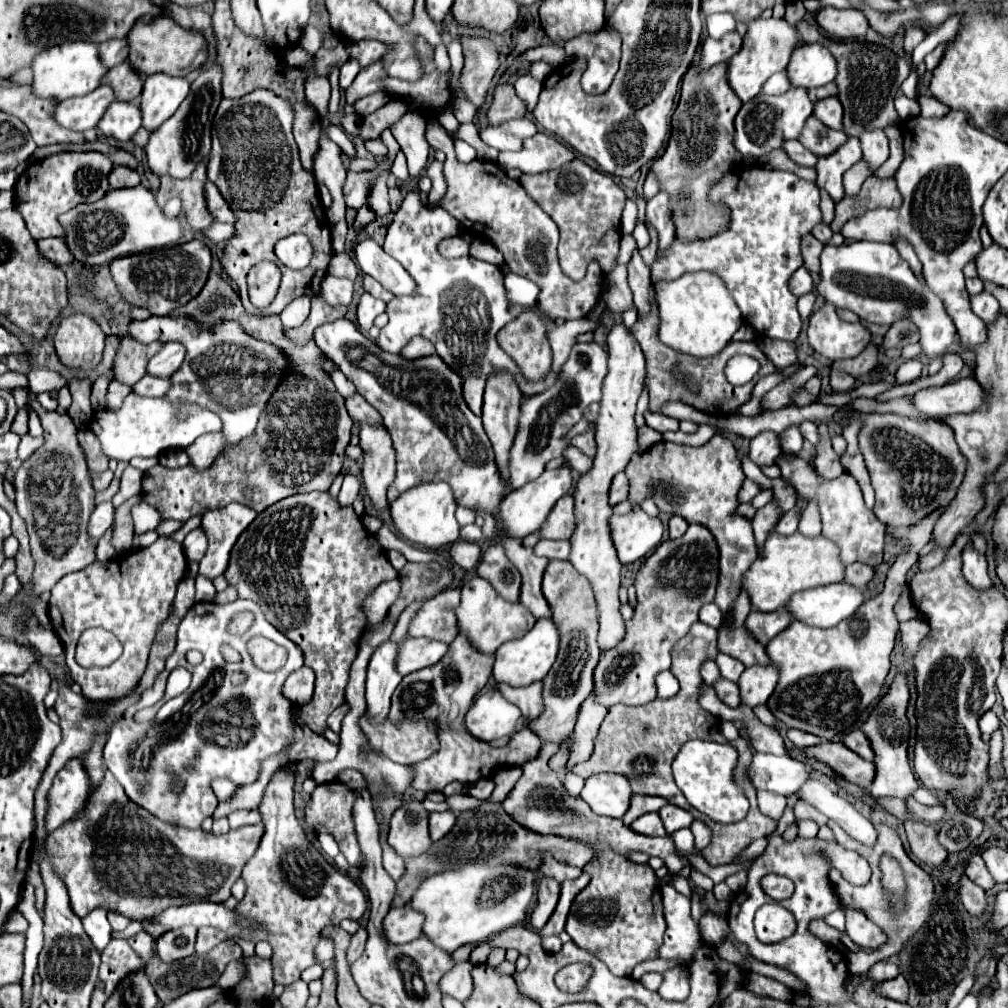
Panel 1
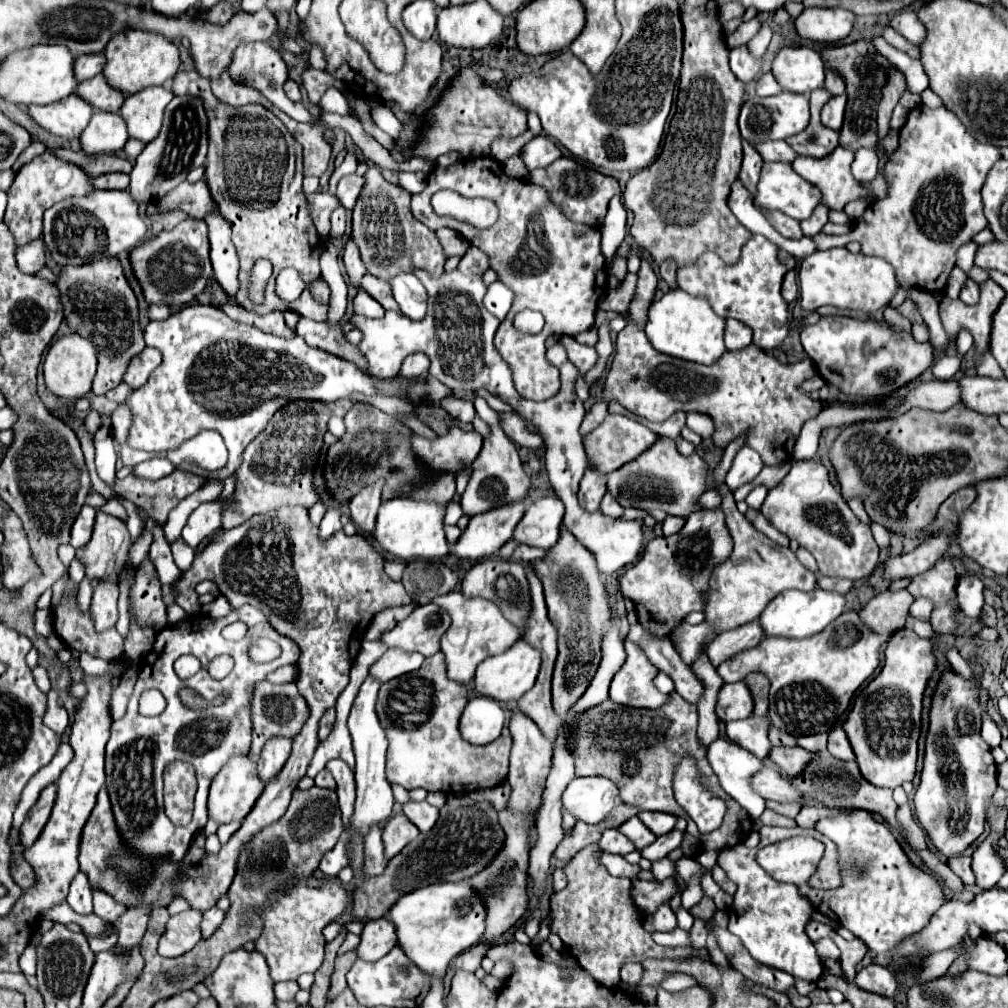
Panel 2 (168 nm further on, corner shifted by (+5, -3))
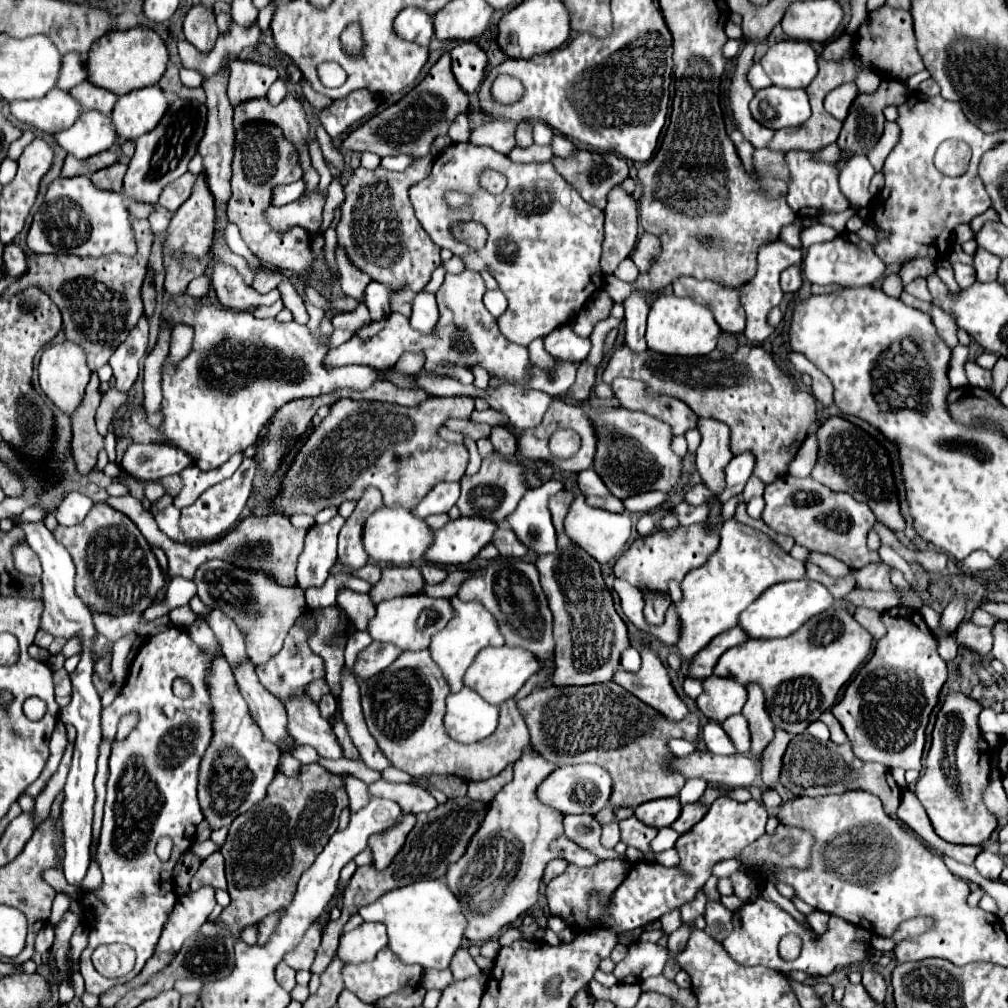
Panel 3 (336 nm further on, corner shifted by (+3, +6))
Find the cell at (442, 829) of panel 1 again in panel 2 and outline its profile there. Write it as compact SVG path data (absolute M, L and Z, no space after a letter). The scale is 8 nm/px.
M407 802L403 806L403 814L421 830L421 832L429 832L435 822L439 820L439 810L433 808L427 802Z

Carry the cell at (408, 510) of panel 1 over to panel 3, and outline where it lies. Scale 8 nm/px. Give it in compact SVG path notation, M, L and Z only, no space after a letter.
M381 507L363 525L363 549L375 563L387 565L417 565L423 561L427 545L433 541L433 529L407 509Z

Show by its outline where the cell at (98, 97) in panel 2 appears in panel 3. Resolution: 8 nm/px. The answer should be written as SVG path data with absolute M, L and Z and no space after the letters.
M83 81L81 85L77 85L75 89L71 89L71 95L75 97L75 101L87 111L87 109L97 109L101 113L111 113L111 109L115 107L117 95L111 91L105 91L101 87L95 87L87 81Z

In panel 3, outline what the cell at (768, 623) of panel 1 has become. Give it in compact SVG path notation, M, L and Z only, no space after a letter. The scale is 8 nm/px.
M739 627L729 629L727 633L717 635L707 647L703 647L687 665L687 675L695 677L695 679L707 679L709 675L713 675L713 667L717 663L717 659L731 647L745 643L749 637L747 633L743 633Z

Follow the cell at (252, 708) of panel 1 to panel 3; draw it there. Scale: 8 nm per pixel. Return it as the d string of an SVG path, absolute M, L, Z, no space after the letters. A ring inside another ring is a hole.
M171 627L145 641L129 667L119 695L101 711L101 733L111 741L105 817L95 855L103 881L79 899L89 929L89 945L81 953L79 969L85 979L85 989L93 995L101 995L109 987L133 979L153 955L159 941L159 869L175 869L179 857L193 845L197 825L203 821L197 801L197 769L211 741L211 703L205 683L207 667L209 655L191 645L185 629ZM177 677L191 685L193 695L189 699L173 695L171 683ZM127 713L137 713L139 721L125 739L117 741L117 723ZM163 835L173 839L169 861L161 861L155 855L155 845ZM135 893L147 893L147 901L127 917L127 905L131 905ZM103 943L131 945L137 953L133 971L119 979L107 979L97 973L91 963L91 953Z

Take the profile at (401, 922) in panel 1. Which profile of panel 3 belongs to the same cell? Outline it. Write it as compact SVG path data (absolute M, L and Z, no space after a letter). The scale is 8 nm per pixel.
M363 923L361 927L343 933L337 949L337 957L345 963L373 961L375 955L387 945L387 929L379 923Z

